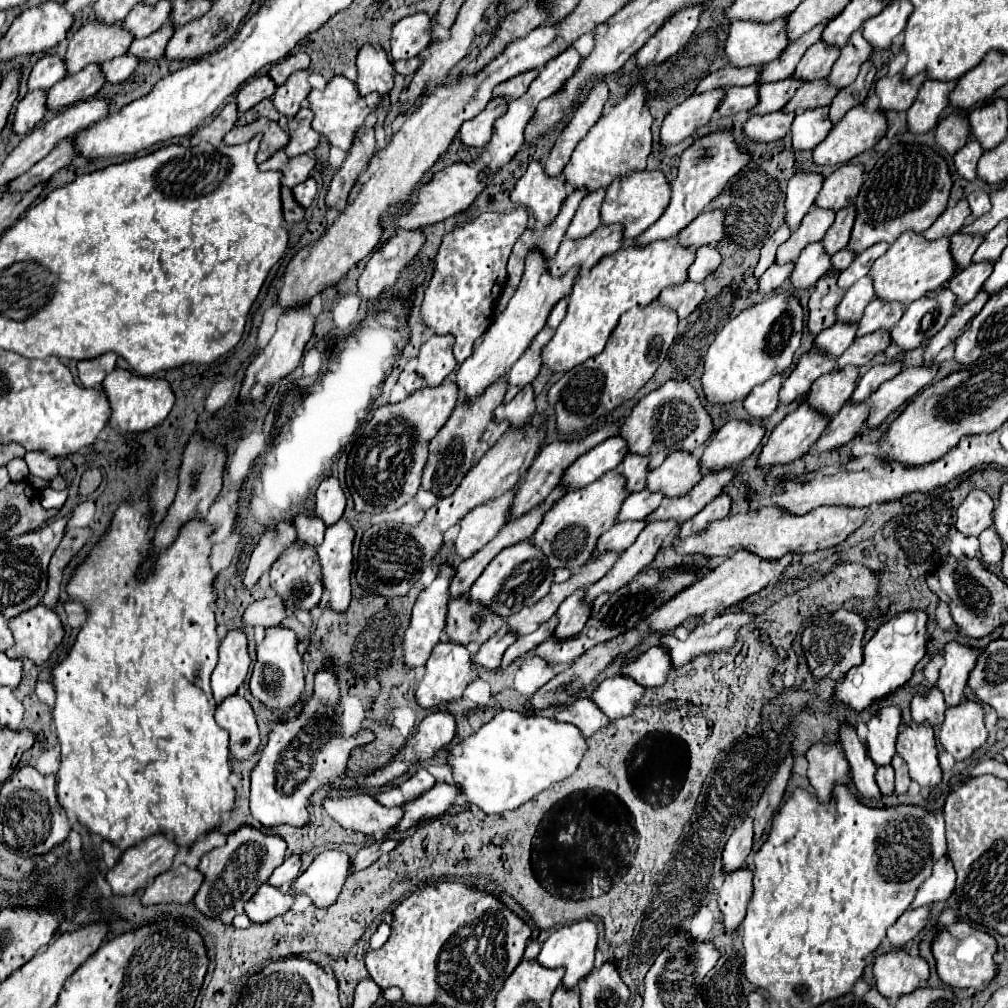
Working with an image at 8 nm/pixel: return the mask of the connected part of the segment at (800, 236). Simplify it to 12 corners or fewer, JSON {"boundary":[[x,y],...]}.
{"boundary":[[812,208],[778,248],[776,264],[796,262],[834,222],[832,210]]}

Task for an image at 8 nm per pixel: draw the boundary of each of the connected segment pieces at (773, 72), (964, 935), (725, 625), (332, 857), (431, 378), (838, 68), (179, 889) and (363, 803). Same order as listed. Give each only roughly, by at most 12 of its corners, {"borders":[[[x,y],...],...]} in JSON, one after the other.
{"borders":[[[826,22],[762,66],[756,84],[792,76],[802,54],[820,40]],[[964,922],[936,936],[940,980],[982,990],[998,974],[996,940]],[[726,612],[694,628],[686,640],[662,636],[674,666],[728,652],[756,614]],[[326,850],[290,894],[328,908],[348,876],[350,856]],[[454,336],[422,344],[416,372],[442,384],[458,366]],[[854,32],[826,82],[848,88],[872,46]],[[180,866],[146,886],[140,902],[186,906],[202,886],[198,870]],[[358,794],[326,798],[324,810],[346,830],[388,834],[402,808]]]}

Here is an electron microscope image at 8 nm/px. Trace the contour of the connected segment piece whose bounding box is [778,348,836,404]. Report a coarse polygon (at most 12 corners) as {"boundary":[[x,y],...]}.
{"boundary":[[812,348],[782,382],[778,402],[804,400],[836,360]]}

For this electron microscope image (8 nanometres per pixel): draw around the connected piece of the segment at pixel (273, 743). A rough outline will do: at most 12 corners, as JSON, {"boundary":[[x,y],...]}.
{"boundary":[[316,674],[304,712],[280,722],[252,770],[264,826],[308,824],[308,800],[342,782],[338,684]]}

